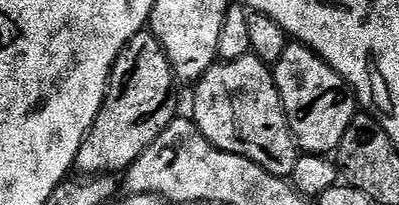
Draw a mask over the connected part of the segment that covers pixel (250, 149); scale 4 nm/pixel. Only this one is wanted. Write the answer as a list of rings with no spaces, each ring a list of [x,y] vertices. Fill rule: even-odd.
[[[252,53],[238,59],[218,61],[210,67],[206,75],[196,80],[194,87],[197,88],[193,91],[191,118],[203,133],[203,137],[211,141],[211,145],[227,153],[247,157],[272,175],[292,176],[299,148],[285,121],[285,111],[281,108],[281,98],[277,93],[277,86],[273,83],[272,70],[266,64]]]

